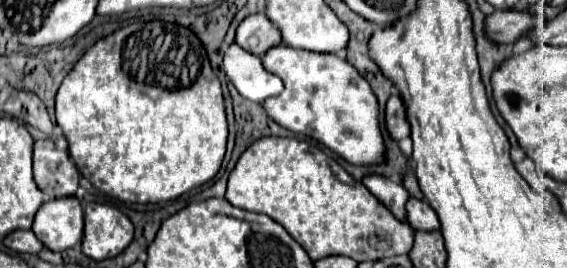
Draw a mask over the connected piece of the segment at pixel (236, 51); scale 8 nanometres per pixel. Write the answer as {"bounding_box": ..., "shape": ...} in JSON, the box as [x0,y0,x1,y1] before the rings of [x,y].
{"bounding_box":[223,44,283,104],"shape":[[[231,44],[225,52],[223,68],[237,92],[251,102],[263,104],[267,98],[277,96],[283,90],[283,82],[265,70],[261,58],[237,44]]]}

